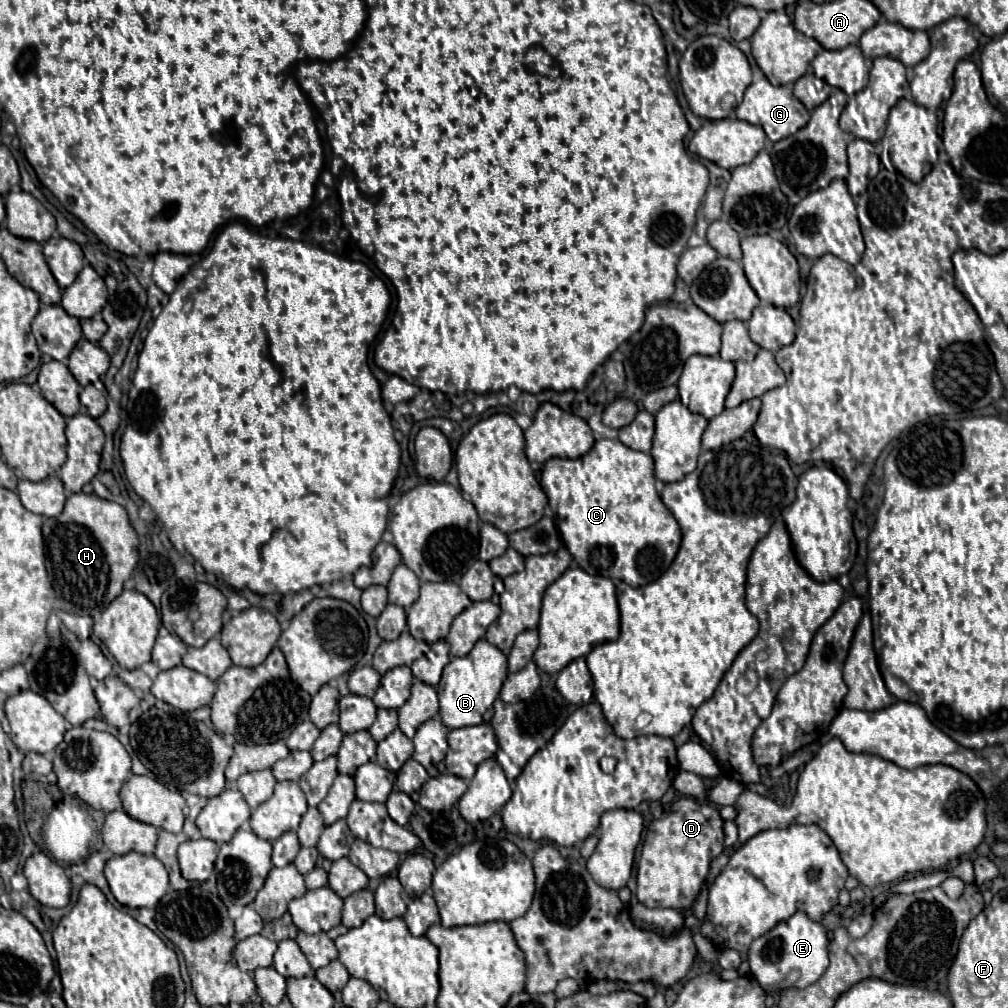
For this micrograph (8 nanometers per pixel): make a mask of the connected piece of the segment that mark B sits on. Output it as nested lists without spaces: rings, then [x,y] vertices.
[[[479,640],[475,648],[463,658],[451,658],[445,666],[437,686],[441,704],[441,722],[447,728],[465,728],[491,722],[493,702],[499,696],[503,680],[507,678],[507,656],[487,640]]]

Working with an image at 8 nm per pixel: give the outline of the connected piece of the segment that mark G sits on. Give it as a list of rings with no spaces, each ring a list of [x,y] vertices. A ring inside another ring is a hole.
[[[761,78],[757,82],[753,82],[747,90],[745,90],[745,98],[743,102],[737,106],[737,118],[749,124],[757,124],[765,130],[767,138],[771,142],[779,142],[787,136],[791,136],[793,132],[797,132],[799,128],[803,128],[809,122],[809,112],[807,108],[793,96],[791,86],[773,86],[767,78]]]

